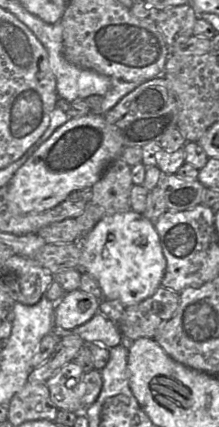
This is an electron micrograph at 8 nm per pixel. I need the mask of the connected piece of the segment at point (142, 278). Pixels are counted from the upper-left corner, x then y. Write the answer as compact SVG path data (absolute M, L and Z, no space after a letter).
M128 210L105 216L75 242L80 242L82 249L81 271L88 273L98 282L103 299L118 300L124 307L128 307L151 297L161 286L166 270L166 258L154 222L143 214Z

